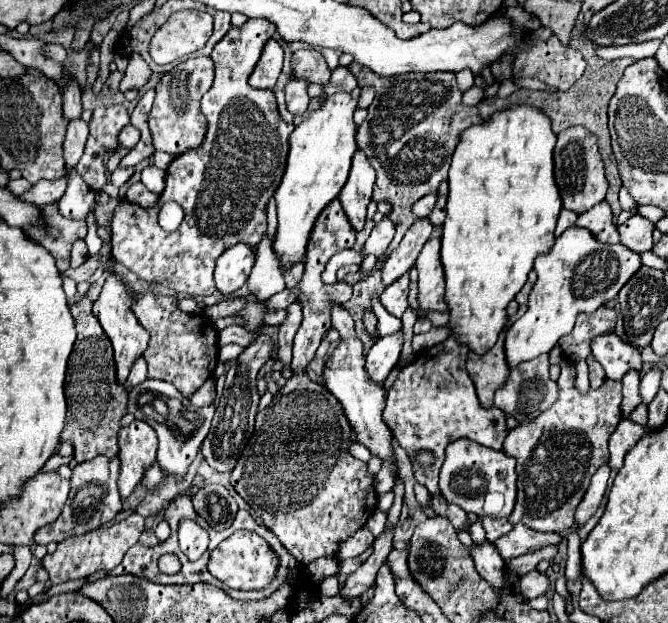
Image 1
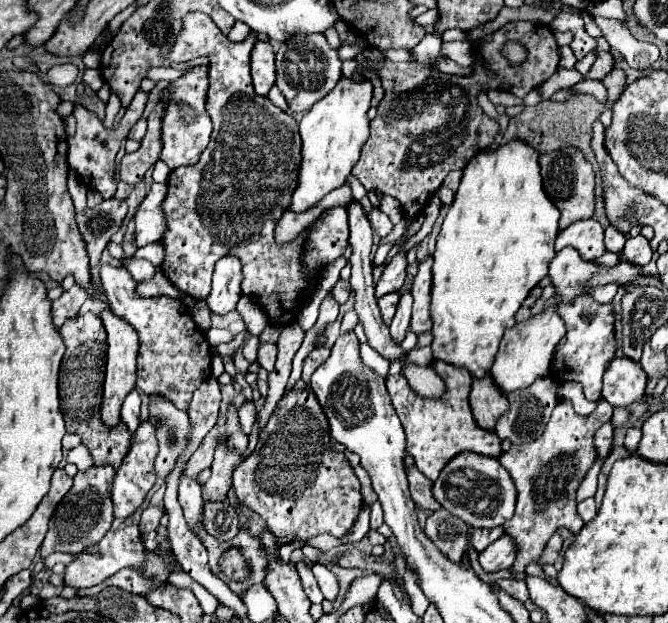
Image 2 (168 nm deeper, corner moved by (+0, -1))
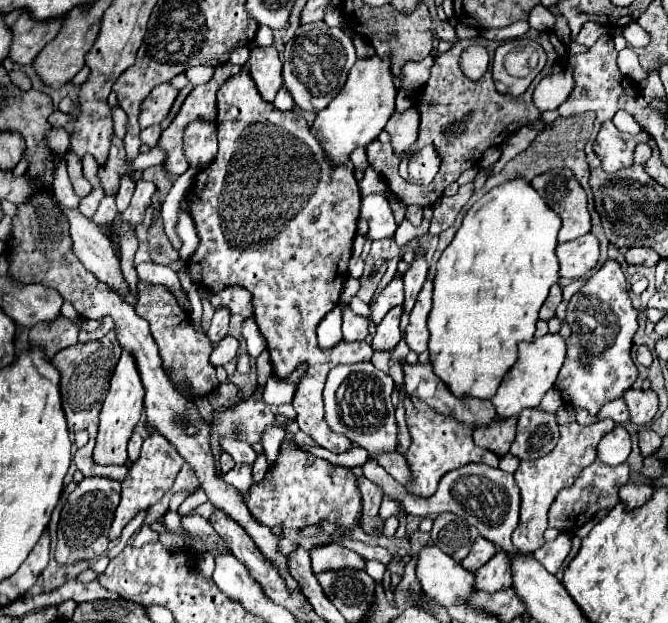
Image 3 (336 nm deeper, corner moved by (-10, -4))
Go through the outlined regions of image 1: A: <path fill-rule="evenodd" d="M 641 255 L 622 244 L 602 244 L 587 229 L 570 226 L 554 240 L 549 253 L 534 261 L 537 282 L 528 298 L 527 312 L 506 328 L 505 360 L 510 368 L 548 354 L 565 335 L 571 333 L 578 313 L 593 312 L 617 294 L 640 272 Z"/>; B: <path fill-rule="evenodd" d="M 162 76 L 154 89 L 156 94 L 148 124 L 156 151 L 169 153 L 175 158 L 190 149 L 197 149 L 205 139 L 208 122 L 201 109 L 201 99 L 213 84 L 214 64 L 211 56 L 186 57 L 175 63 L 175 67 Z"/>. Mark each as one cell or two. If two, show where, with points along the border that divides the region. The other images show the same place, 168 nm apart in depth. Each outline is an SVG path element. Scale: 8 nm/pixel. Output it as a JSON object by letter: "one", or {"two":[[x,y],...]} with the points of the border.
{"A":"one","B":"one"}

